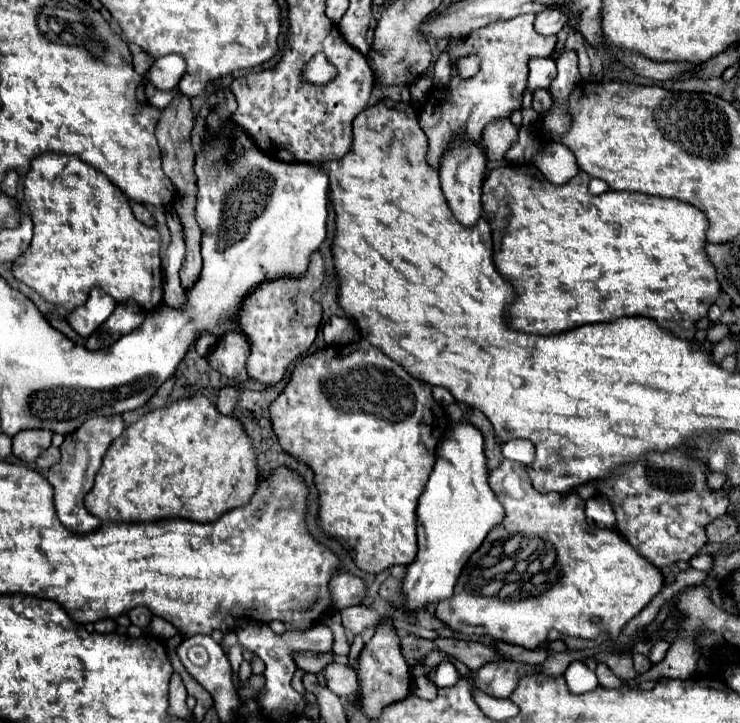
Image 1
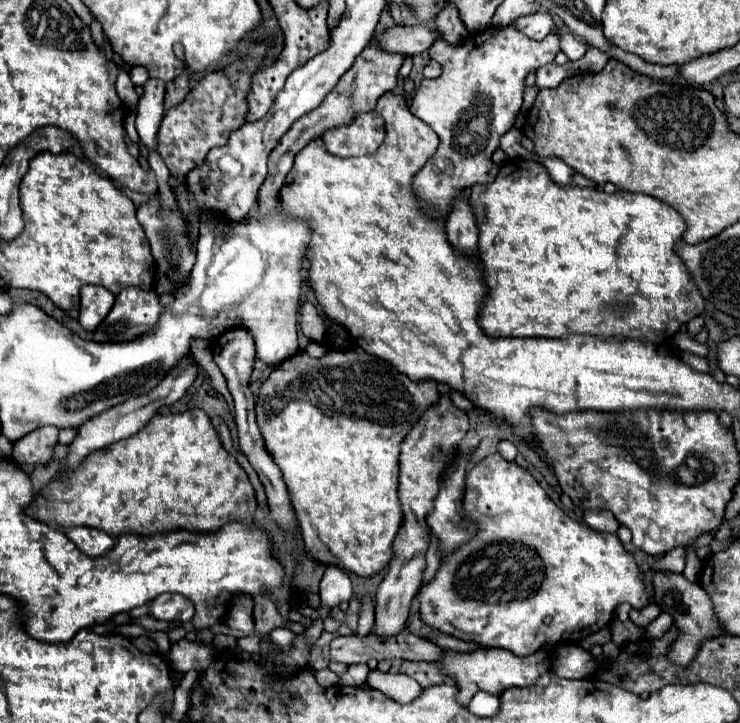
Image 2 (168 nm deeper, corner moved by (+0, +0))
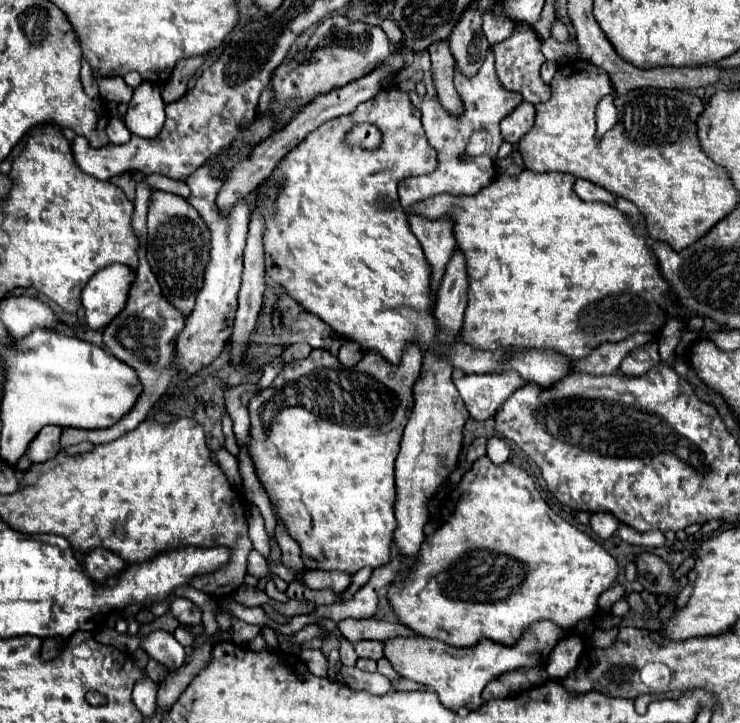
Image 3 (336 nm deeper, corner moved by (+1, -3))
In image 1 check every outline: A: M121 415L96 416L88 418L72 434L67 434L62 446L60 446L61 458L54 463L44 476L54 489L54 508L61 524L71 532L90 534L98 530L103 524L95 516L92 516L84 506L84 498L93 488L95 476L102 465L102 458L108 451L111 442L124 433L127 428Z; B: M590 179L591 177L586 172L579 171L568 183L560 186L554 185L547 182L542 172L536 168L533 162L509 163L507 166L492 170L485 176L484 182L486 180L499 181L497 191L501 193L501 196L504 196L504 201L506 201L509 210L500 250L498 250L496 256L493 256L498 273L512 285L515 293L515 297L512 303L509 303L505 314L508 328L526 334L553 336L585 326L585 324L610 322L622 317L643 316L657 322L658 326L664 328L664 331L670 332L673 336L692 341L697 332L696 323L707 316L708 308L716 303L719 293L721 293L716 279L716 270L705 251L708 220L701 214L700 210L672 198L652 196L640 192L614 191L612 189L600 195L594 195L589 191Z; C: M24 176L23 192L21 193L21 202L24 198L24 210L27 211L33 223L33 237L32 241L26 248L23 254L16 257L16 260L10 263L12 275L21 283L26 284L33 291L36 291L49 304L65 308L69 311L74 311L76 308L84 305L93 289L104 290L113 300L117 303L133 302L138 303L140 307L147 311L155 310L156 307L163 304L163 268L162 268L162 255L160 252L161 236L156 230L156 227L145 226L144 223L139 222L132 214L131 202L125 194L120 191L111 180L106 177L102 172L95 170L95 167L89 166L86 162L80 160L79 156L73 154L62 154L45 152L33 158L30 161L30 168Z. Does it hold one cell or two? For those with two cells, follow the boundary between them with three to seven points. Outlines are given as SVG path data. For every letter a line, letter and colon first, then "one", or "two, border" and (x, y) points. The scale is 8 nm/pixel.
A: one
B: one
C: one

